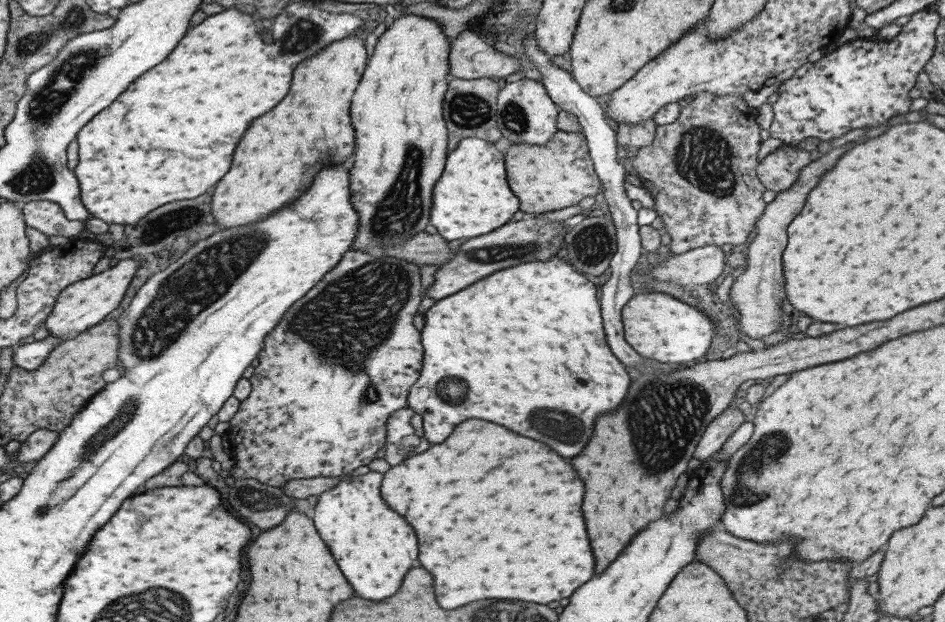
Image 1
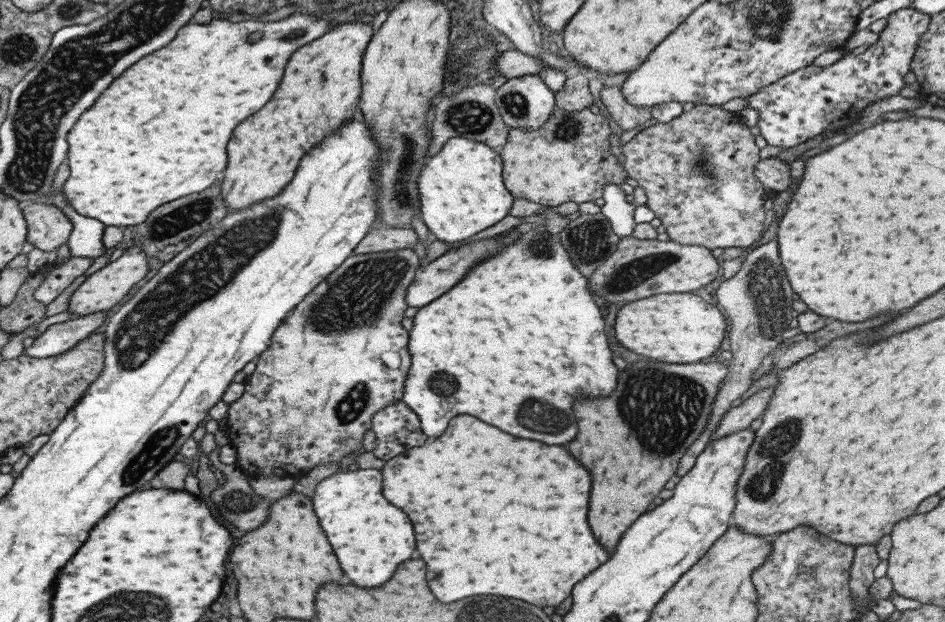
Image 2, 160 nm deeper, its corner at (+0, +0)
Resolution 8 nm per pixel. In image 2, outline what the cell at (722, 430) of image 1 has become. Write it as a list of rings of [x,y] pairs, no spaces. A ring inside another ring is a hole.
[[[775,387],[758,390],[738,406],[728,408],[717,425],[717,430],[711,435],[710,441],[749,427],[753,419],[758,419],[762,415],[770,403],[774,390]]]

